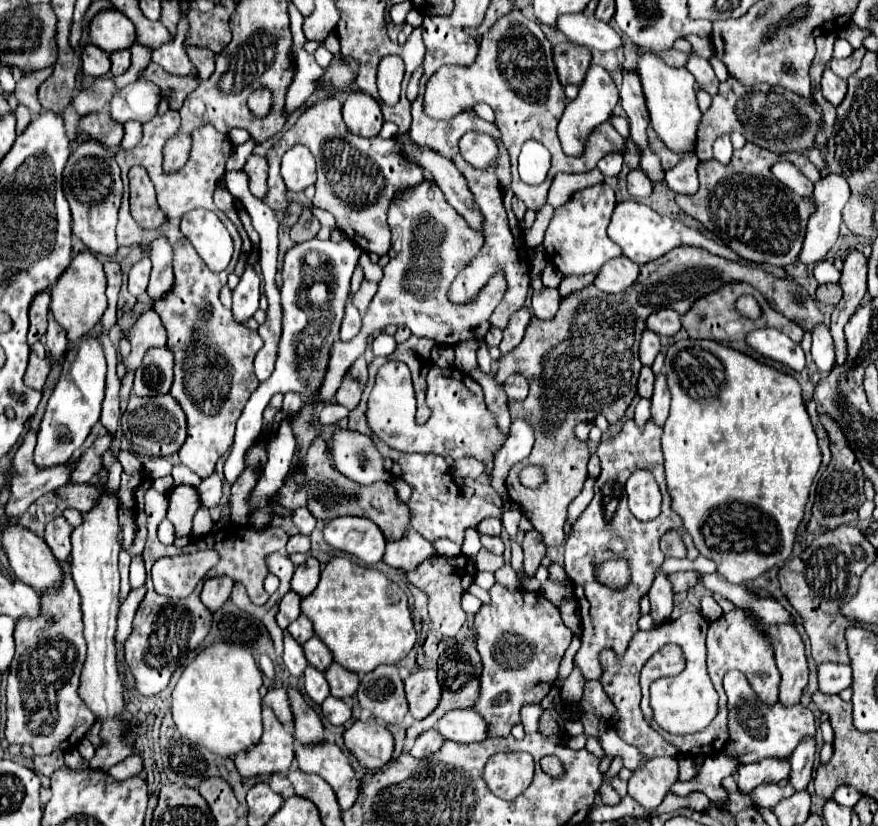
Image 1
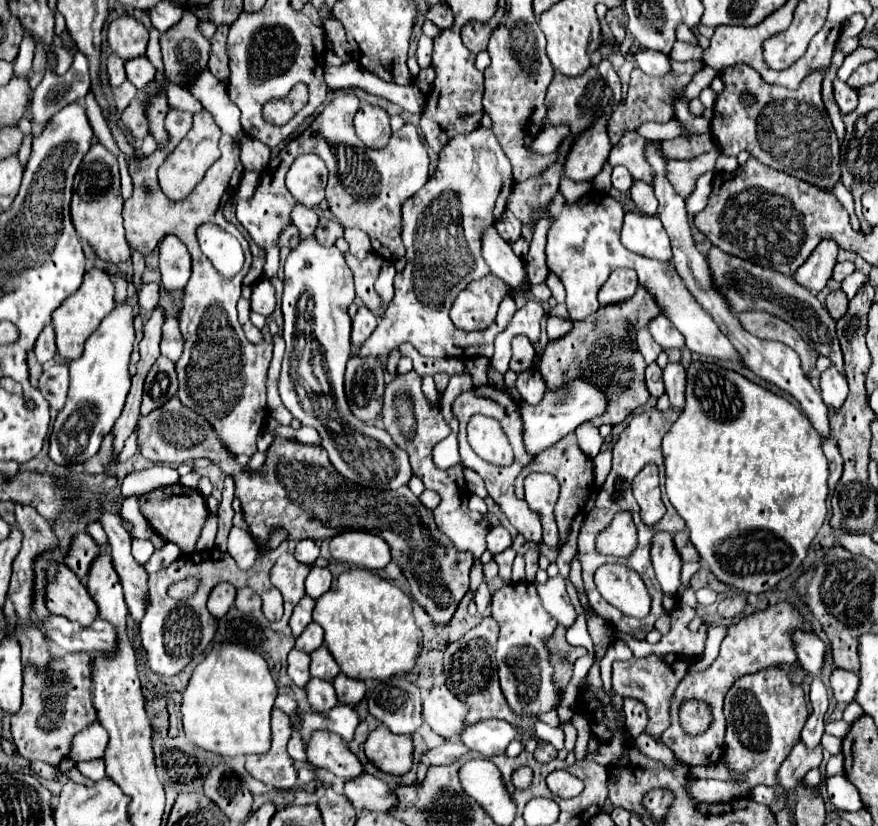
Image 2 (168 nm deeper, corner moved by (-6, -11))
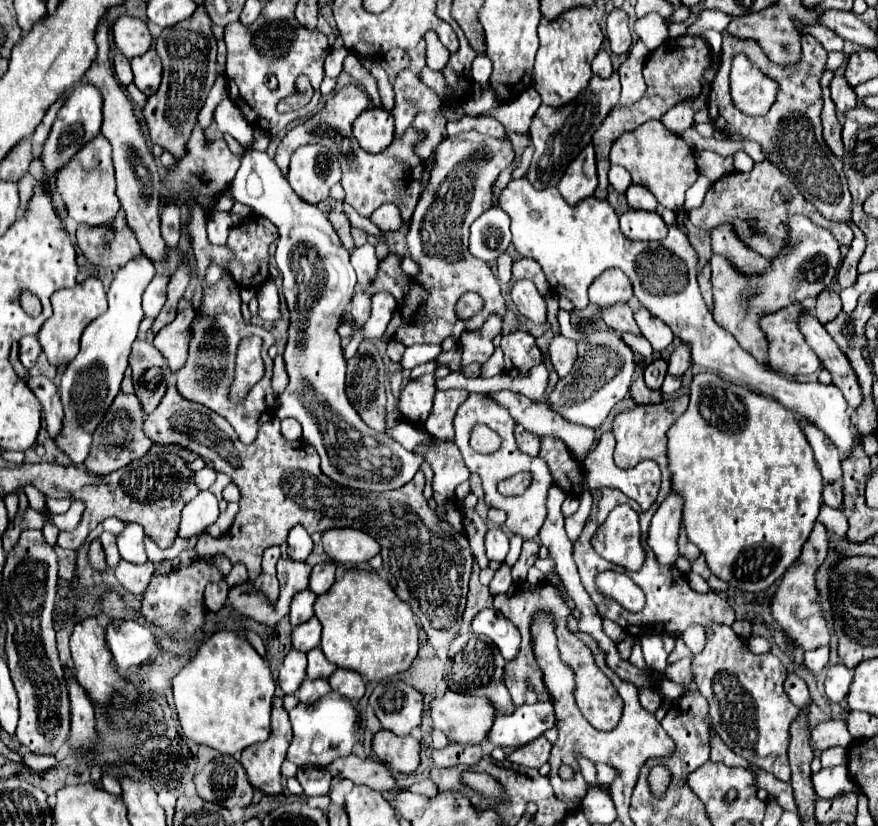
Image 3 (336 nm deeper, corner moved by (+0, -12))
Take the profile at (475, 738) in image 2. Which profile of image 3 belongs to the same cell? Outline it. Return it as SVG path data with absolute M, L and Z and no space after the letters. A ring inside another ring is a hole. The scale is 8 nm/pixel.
M546 700L520 706L512 714L498 714L488 740L494 746L516 750L536 740L550 728L554 728L554 708L552 702Z

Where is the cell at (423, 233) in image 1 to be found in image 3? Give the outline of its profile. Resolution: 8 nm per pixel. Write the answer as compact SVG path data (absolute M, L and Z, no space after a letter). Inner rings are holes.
M476 130L446 136L436 148L436 166L430 180L416 204L410 232L406 236L410 256L420 264L420 274L410 284L406 302L392 316L384 342L398 340L406 346L412 344L442 344L446 336L460 340L464 330L478 330L492 312L504 314L506 304L500 294L498 278L490 266L468 252L468 228L488 208L492 208L492 186L498 174L510 166L514 150L508 134L494 138ZM476 292L484 296L484 310L470 320L458 320L456 302L462 294Z

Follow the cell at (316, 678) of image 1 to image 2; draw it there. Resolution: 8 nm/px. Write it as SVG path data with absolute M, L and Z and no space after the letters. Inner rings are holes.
M310 679L308 685L306 685L306 693L308 693L308 703L318 713L324 713L324 711L332 709L338 703L336 701L336 691L334 691L330 681Z

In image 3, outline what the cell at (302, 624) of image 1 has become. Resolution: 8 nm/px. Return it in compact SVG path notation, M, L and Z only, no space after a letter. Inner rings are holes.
M310 618L306 624L300 624L292 632L292 646L318 646L320 644L320 622L318 618Z

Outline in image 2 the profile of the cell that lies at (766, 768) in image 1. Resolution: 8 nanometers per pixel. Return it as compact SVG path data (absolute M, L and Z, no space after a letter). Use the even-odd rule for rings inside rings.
M798 743L776 773L780 787L784 787L786 791L794 791L798 787L798 781L802 781L802 777L810 769L820 767L820 761L822 761L822 747L810 751L804 747L804 743Z

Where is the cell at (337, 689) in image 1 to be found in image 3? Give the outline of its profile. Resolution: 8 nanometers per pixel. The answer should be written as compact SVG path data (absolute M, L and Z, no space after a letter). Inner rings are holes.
M338 668L330 678L328 678L330 686L334 692L350 698L350 700L360 700L364 696L364 682L362 676L354 670L346 670L346 668Z

